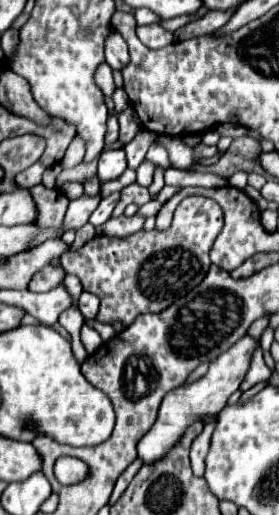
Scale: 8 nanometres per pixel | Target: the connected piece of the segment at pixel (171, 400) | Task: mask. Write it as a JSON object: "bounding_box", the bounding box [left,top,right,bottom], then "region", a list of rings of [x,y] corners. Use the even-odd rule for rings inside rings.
{"bounding_box":[136,335,258,463],"region":[[[248,335],[242,337],[238,343],[234,343],[234,347],[230,347],[216,361],[210,363],[210,369],[202,379],[196,379],[192,383],[186,383],[186,385],[176,387],[170,393],[166,393],[162,399],[162,405],[158,409],[156,423],[136,445],[138,459],[142,459],[142,463],[156,463],[156,461],[164,459],[176,447],[176,443],[182,439],[182,435],[194,421],[198,421],[198,419],[204,421],[206,417],[216,417],[226,407],[228,397],[240,387],[240,383],[248,371],[248,365],[250,365],[250,355],[256,347],[258,347],[256,339],[252,339]]]}

